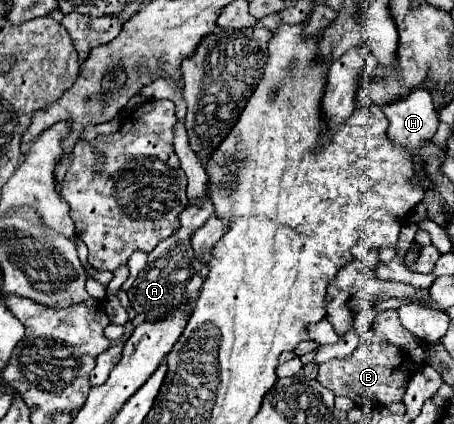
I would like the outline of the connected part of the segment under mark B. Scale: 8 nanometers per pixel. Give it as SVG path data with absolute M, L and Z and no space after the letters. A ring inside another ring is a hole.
M386 310L382 312L378 318L376 318L376 324L374 324L374 330L370 332L370 336L358 344L356 352L350 356L350 358L344 358L344 360L330 360L330 362L324 362L320 364L320 370L318 370L318 382L332 390L336 396L348 396L354 400L354 404L372 404L372 406L388 406L392 402L402 402L404 398L404 390L406 390L406 384L404 380L408 380L406 372L400 368L400 364L396 362L396 358L392 356L402 356L402 350L406 350L406 344L410 342L420 342L418 338L414 338L412 334L408 334L398 316L396 316L396 310Z

